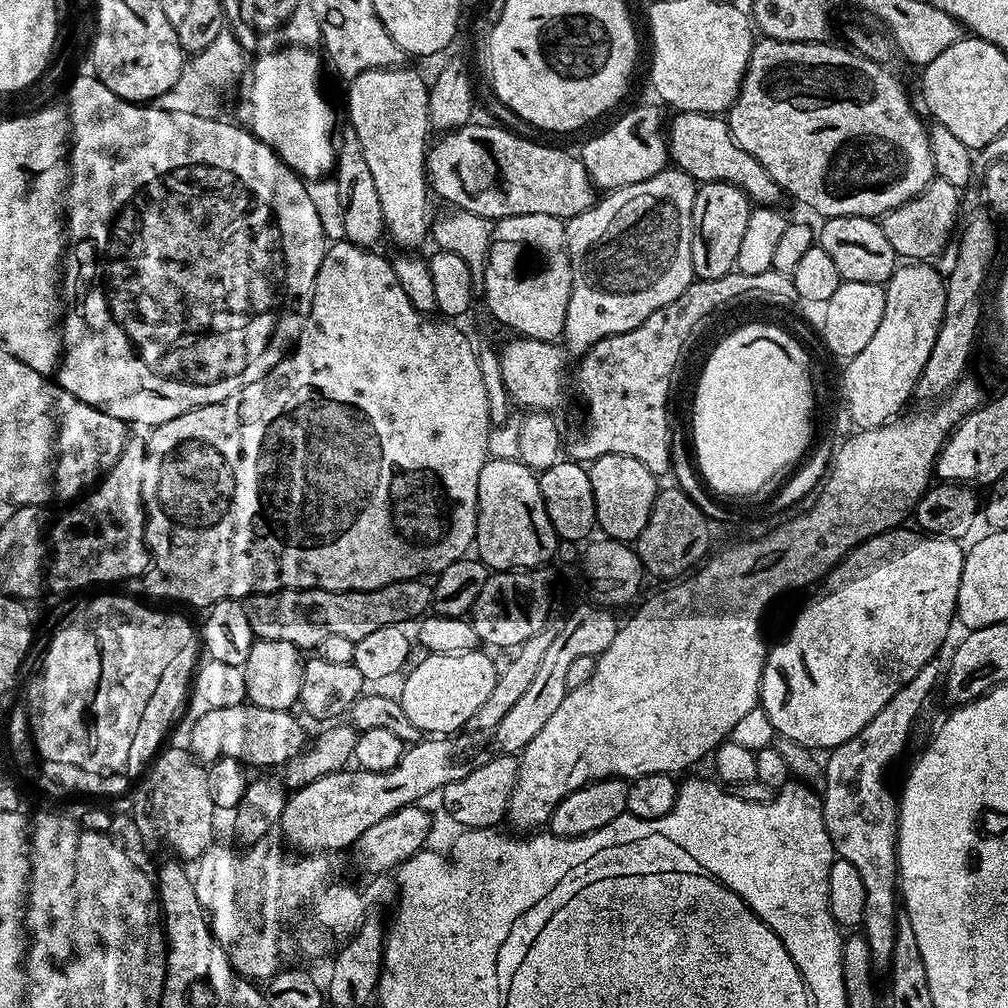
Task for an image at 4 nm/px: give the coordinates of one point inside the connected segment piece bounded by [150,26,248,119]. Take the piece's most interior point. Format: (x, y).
(206, 76)

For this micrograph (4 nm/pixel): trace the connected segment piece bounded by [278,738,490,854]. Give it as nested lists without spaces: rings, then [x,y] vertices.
[[[421,738],[417,744],[405,747],[398,766],[381,772],[365,772],[363,770],[341,770],[334,774],[326,774],[317,780],[310,780],[306,786],[295,789],[289,795],[286,806],[282,810],[282,818],[278,825],[278,832],[284,835],[284,840],[289,844],[289,849],[300,854],[333,854],[343,848],[351,849],[382,818],[402,810],[407,804],[420,804],[423,796],[431,792],[439,793],[447,784],[458,778],[466,778],[477,764],[484,764],[490,758],[490,752],[480,748],[476,758],[464,752],[464,744],[460,738]]]

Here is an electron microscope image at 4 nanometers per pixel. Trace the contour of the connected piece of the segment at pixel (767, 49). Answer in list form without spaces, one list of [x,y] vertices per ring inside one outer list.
[[[760,38],[753,43],[752,53],[748,59],[748,69],[744,72],[744,81],[740,84],[740,92],[736,100],[726,113],[728,129],[746,154],[758,158],[770,174],[770,178],[785,193],[788,192],[800,204],[813,208],[820,218],[830,216],[871,216],[883,218],[890,210],[902,206],[910,198],[914,198],[936,176],[934,170],[934,158],[930,154],[930,142],[928,141],[928,128],[920,121],[918,113],[912,109],[908,101],[908,92],[900,85],[899,80],[887,72],[885,65],[879,60],[871,60],[868,56],[862,56],[851,47],[835,48],[829,42],[790,42],[789,40],[770,40]]]

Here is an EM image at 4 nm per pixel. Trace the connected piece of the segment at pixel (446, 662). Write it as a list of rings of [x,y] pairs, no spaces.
[[[477,650],[441,656],[428,654],[423,658],[425,660],[418,661],[416,665],[413,663],[403,677],[404,685],[398,691],[402,710],[406,710],[406,718],[410,718],[422,734],[459,733],[456,731],[474,718],[478,706],[482,706],[490,690],[494,690],[497,676],[492,657],[487,651]]]

